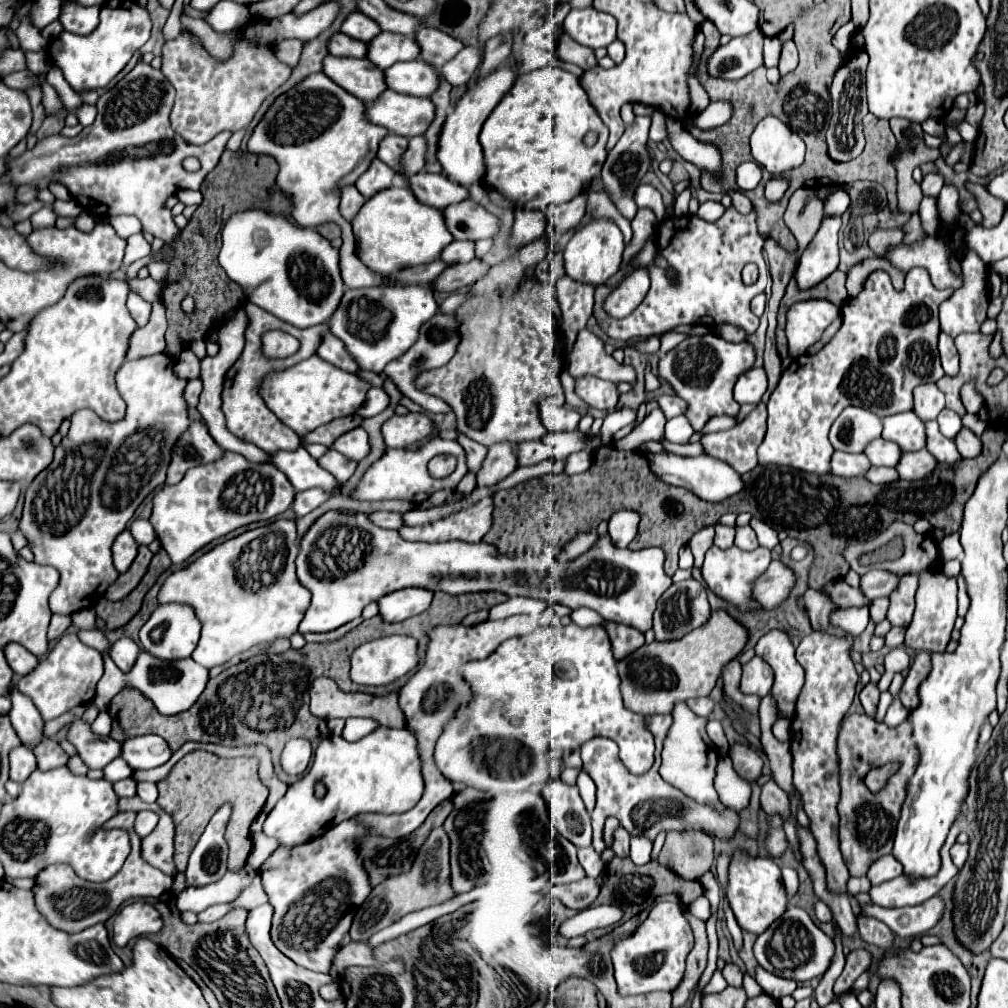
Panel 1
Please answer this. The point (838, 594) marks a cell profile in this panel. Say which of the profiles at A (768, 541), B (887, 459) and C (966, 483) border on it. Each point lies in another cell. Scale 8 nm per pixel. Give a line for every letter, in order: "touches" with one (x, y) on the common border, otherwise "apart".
A: apart
B: apart
C: touches (831, 581)

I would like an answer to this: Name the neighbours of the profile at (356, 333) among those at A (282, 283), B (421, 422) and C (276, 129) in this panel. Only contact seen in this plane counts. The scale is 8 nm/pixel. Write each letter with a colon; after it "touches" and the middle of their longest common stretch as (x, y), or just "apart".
A: touches (337, 306)
B: apart
C: touches (363, 287)

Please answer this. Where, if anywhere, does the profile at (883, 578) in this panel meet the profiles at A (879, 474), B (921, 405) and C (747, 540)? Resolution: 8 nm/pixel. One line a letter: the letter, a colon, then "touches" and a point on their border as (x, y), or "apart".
A: apart
B: apart
C: apart

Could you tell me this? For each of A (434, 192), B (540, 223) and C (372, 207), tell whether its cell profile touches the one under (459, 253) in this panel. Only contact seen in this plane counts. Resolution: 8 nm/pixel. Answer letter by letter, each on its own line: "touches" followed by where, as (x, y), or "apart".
A: apart
B: apart
C: touches (443, 248)

